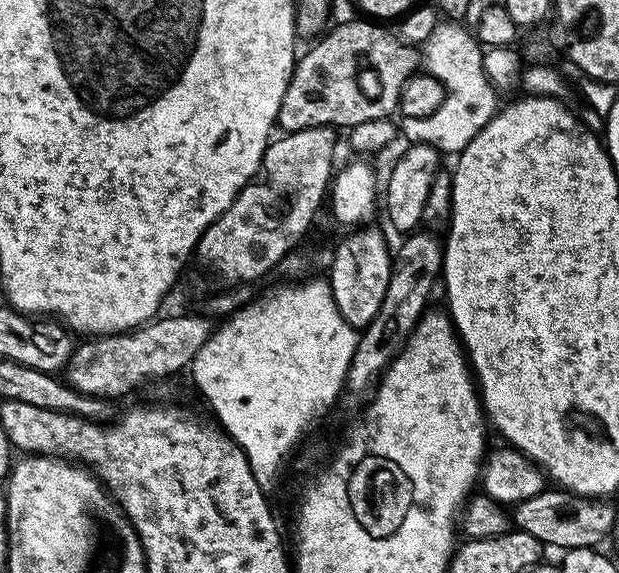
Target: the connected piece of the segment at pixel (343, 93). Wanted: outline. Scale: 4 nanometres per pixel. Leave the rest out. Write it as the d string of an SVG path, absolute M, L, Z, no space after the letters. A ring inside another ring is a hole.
M360 20L364 22L340 22L332 31L329 29L327 33L323 35L319 40L321 42L316 42L308 51L301 53L299 55L296 69L292 72L292 79L290 84L286 88L286 96L282 96L282 104L278 108L278 116L276 117L276 126L281 129L281 131L293 134L299 130L309 130L315 126L330 126L333 128L351 128L358 124L363 124L366 121L378 120L379 118L388 118L389 116L395 115L397 113L398 107L400 105L400 93L403 90L403 86L408 80L417 73L418 67L421 65L421 51L417 49L415 45L409 44L407 42L400 41L399 37L395 33L392 34L388 30L383 30L383 25L377 24L372 20Z

